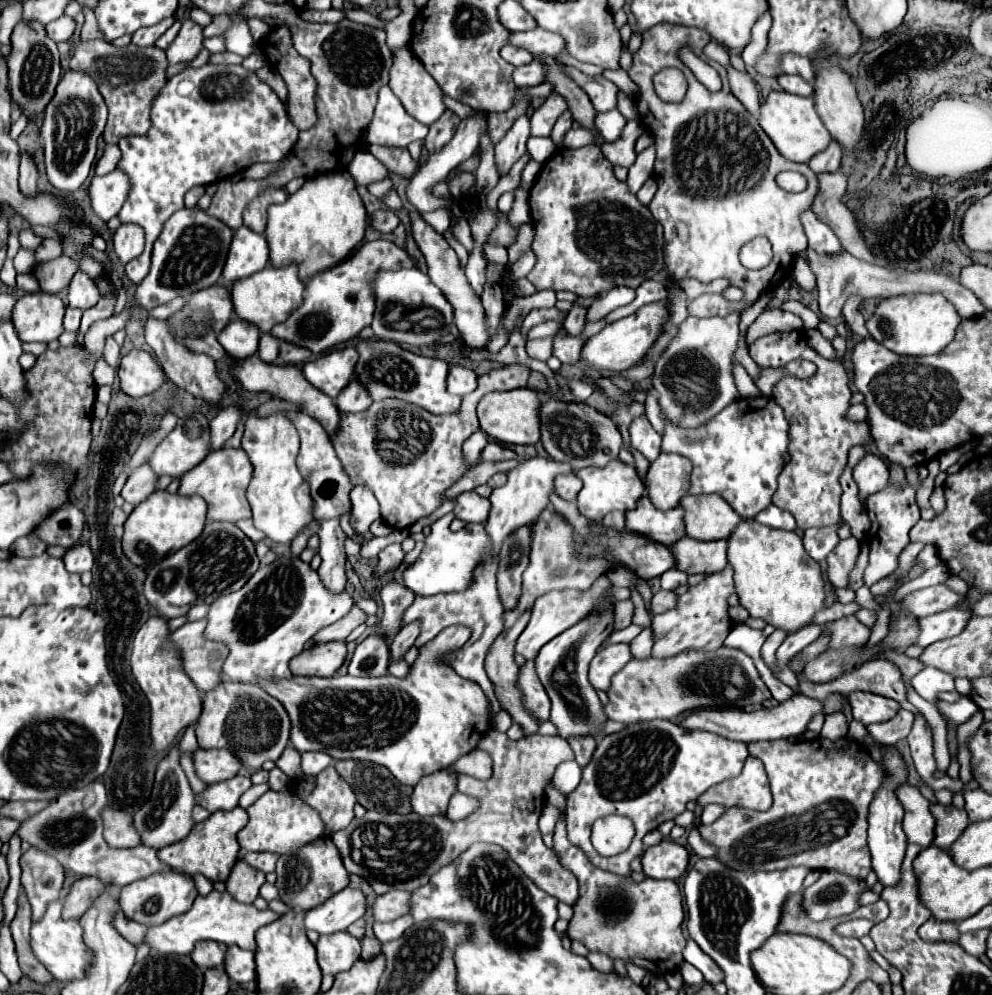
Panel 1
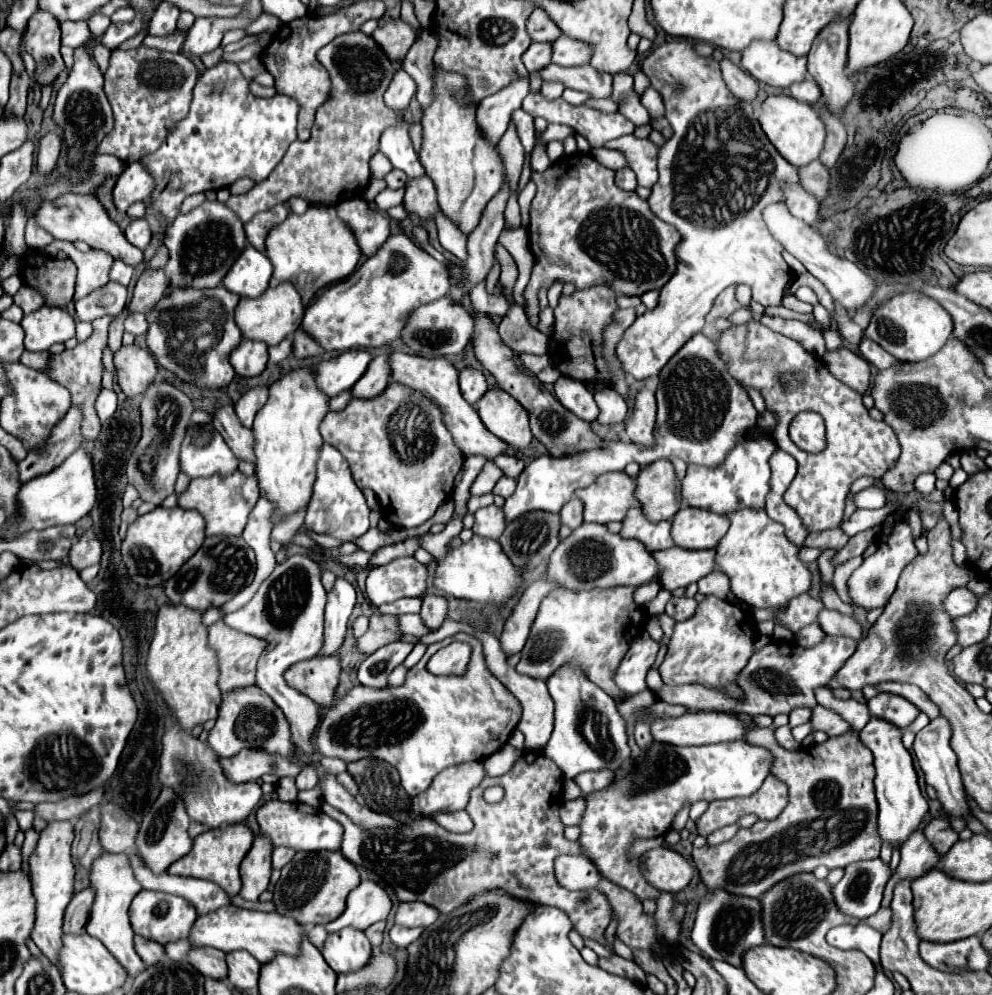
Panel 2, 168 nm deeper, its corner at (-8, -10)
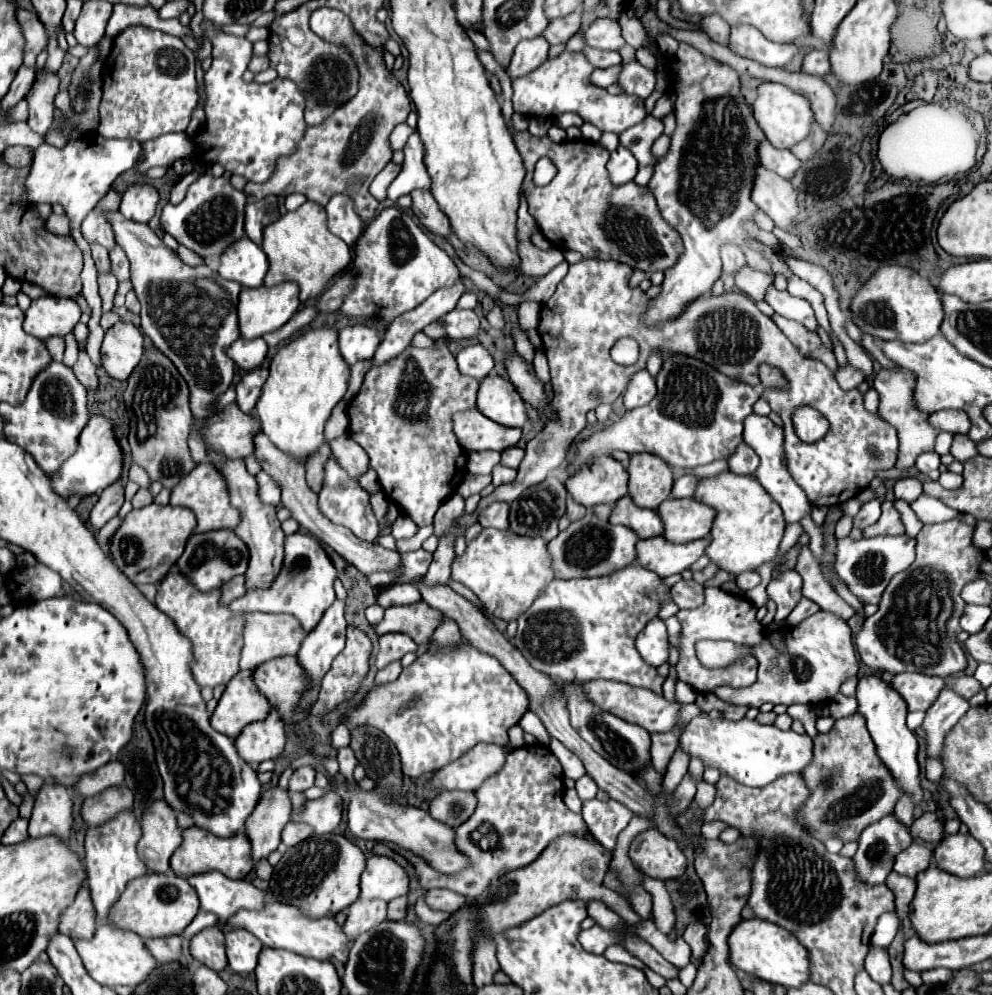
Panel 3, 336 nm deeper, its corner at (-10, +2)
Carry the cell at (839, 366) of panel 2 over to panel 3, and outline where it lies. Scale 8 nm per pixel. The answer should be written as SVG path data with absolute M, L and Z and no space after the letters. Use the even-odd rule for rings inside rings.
M847 363L845 367L839 367L837 373L835 373L835 377L837 377L837 383L839 383L843 389L855 389L859 383L865 381L865 373L859 371L859 369L855 369L855 367L849 365L849 363Z

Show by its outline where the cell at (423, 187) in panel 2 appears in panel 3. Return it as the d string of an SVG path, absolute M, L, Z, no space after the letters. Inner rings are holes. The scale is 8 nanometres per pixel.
M419 189L411 193L413 197L413 207L411 211L415 213L415 217L435 235L439 237L447 237L451 233L451 225L447 215L439 209L435 197L431 195L429 189Z

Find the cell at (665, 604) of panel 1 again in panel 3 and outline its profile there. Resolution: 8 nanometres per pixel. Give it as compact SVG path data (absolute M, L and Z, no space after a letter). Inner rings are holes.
M679 581L671 587L671 599L679 605L679 609L695 609L703 603L703 585L695 581Z

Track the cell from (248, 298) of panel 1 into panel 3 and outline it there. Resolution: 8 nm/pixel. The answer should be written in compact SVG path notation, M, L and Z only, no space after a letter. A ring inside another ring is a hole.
M283 281L275 287L263 285L257 289L241 289L239 305L237 305L241 335L247 339L255 339L255 337L263 337L265 333L281 329L293 317L293 313L299 309L299 305L301 305L299 287L293 281Z

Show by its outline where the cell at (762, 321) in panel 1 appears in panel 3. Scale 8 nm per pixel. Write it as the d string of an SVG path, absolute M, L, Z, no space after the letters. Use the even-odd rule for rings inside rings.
M775 313L771 319L773 319L773 321L779 325L779 329L795 343L795 347L799 347L799 351L803 351L803 355L827 363L833 371L837 369L837 361L835 361L833 349L827 347L815 331L809 331L805 325L797 323L797 321L791 321L791 319L785 319L785 317L777 315L777 313Z

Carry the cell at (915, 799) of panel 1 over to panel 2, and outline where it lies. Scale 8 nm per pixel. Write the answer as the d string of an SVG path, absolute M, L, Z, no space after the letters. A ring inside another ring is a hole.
M917 829L901 847L901 861L897 871L893 873L893 877L889 879L885 893L883 893L883 903L885 907L889 907L891 897L893 897L893 887L901 881L901 879L917 879L921 875L925 875L927 871L935 869L939 863L939 855L935 853L935 849L931 847L931 843L923 837L923 831Z

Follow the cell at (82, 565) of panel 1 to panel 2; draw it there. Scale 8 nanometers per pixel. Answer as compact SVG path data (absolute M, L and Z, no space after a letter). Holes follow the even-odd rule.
M85 531L71 547L69 561L77 571L81 571L89 565L99 563L99 559L101 559L101 543L93 531Z

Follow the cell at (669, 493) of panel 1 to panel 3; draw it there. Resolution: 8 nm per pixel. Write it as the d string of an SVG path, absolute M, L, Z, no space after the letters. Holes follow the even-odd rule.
M639 453L629 461L629 495L639 507L657 509L667 497L671 497L673 471L659 455Z

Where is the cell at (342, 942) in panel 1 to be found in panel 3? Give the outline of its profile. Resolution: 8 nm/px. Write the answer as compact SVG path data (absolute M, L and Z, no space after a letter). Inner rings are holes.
M357 899L353 905L349 905L347 911L347 919L341 925L343 933L353 941L357 939L361 933L373 929L375 925L379 925L381 921L385 921L385 909L387 903L383 903L381 899L373 899L363 903L363 899Z

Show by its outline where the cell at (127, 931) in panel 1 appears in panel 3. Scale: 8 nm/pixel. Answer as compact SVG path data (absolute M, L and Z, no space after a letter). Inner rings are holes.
M179 937L145 939L145 947L157 959L157 963L179 961L179 957L181 957L181 939Z

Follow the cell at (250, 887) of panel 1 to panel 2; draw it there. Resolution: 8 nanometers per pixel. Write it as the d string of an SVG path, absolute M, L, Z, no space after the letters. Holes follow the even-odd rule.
M257 835L249 853L241 863L243 887L239 895L243 899L255 903L259 895L267 889L271 877L271 853L273 853L273 845L269 843L269 839Z

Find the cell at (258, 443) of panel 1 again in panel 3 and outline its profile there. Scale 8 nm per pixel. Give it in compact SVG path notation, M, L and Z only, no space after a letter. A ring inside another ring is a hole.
M331 327L309 329L305 335L281 347L271 361L269 379L255 405L255 415L261 421L263 433L277 449L305 465L307 459L325 443L325 423L331 409L345 395L347 379L349 367L339 355L337 333Z

